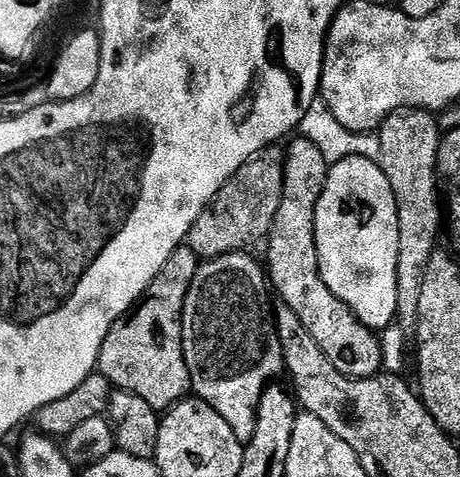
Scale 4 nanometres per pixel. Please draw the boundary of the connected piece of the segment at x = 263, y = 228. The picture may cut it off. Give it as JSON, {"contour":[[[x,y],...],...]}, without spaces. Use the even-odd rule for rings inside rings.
{"contour":[[[273,146],[252,157],[222,186],[222,190],[202,210],[188,232],[187,251],[201,261],[216,260],[232,252],[252,250],[256,243],[269,235],[275,215],[284,197],[283,147]]]}

